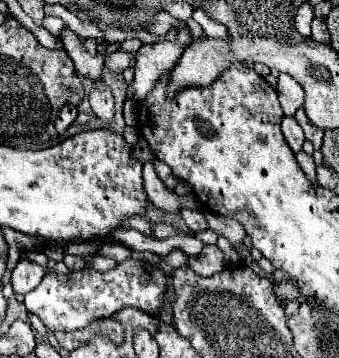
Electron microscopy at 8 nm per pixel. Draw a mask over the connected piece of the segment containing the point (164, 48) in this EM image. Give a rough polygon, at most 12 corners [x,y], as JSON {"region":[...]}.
{"region":[[178,29],[174,41],[142,45],[128,97],[144,99],[156,79],[176,65],[194,37]]}

